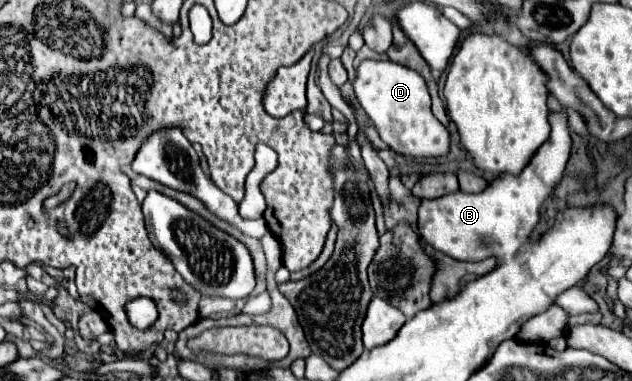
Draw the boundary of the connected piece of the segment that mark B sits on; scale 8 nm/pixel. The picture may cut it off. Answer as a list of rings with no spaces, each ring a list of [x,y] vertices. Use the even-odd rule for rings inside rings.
[[[551,114],[551,136],[539,146],[529,164],[519,174],[499,174],[483,192],[465,194],[461,190],[433,198],[421,200],[417,230],[425,244],[441,254],[447,254],[461,262],[481,262],[495,256],[497,260],[507,260],[521,252],[539,224],[541,206],[551,198],[553,190],[563,178],[565,164],[569,160],[571,136],[565,114]]]

